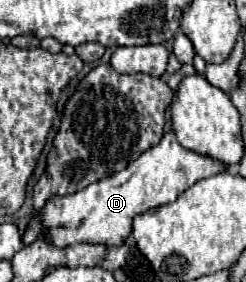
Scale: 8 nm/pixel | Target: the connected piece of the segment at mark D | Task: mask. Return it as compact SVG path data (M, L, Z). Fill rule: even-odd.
M169 131L163 135L159 145L141 153L139 159L131 161L123 171L99 179L77 193L49 197L47 205L37 213L41 235L59 249L75 243L119 247L131 235L131 221L137 213L173 203L195 181L221 171L227 171L223 161L181 147L175 139L175 133Z

